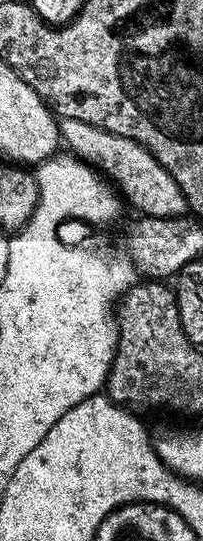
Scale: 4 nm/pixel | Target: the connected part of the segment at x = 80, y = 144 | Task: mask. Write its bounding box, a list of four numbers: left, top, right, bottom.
[57,118,187,217]

